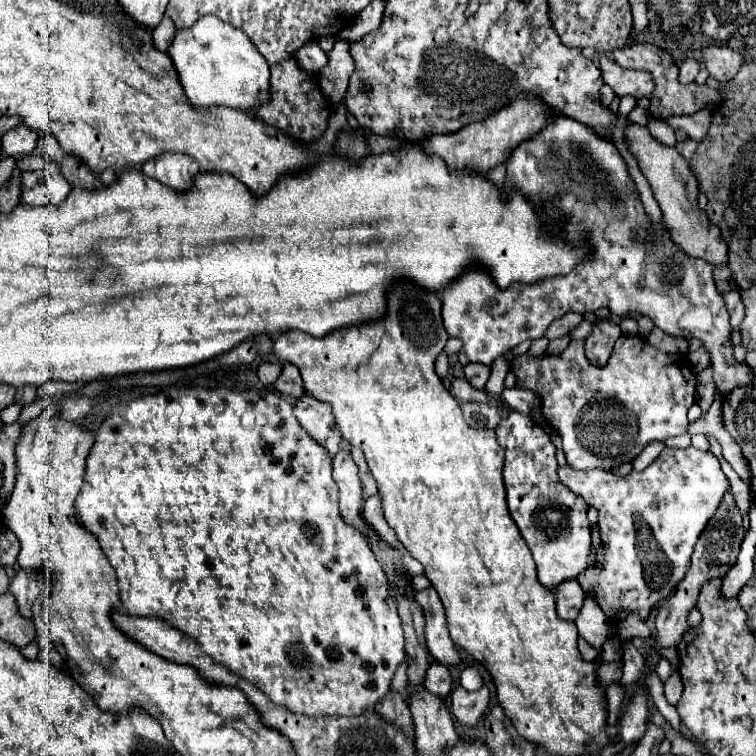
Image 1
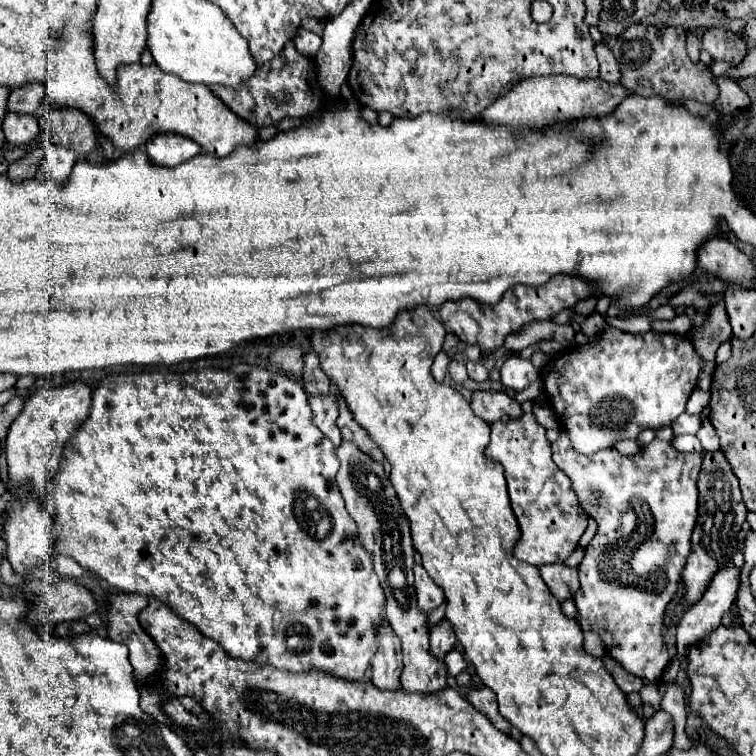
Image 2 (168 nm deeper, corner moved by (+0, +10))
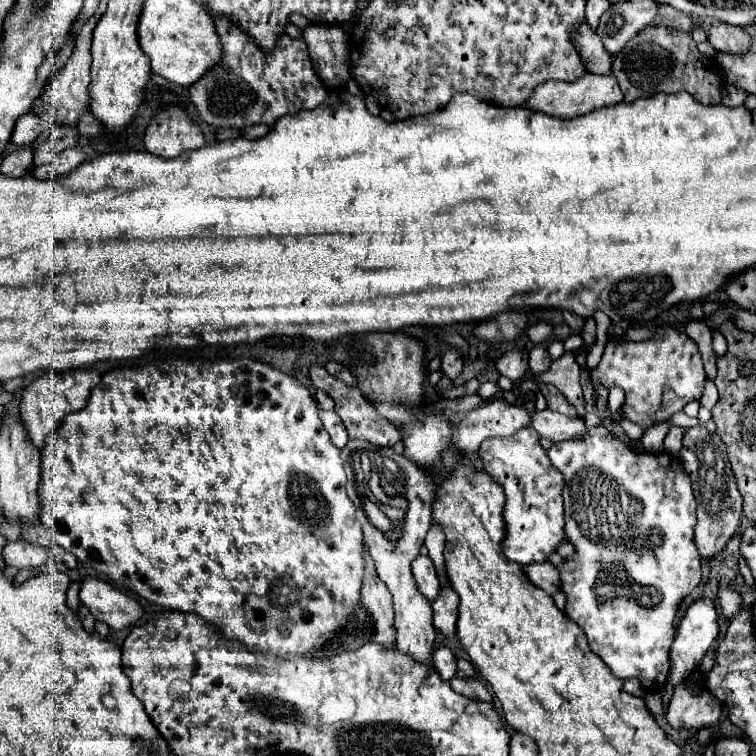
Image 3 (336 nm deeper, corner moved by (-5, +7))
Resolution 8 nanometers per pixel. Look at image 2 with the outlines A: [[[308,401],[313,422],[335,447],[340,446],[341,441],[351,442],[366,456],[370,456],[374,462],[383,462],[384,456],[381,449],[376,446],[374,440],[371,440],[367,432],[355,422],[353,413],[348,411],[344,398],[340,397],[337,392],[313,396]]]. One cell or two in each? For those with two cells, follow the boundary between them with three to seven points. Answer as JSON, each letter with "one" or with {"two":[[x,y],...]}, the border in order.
{"A":{"two":[[339,396],[339,412],[336,426],[342,440]]}}

